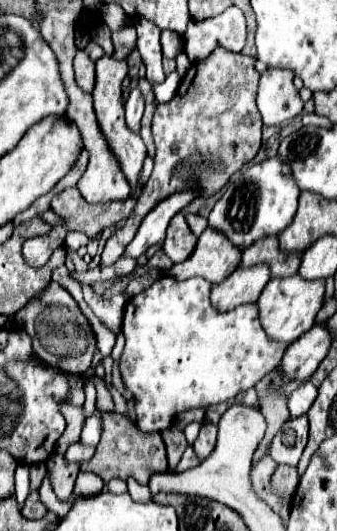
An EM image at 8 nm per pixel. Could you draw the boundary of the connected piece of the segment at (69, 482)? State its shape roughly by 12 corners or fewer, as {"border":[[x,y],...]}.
{"border":[[58,454],[48,462],[56,496],[72,496],[80,464],[70,464]]}

